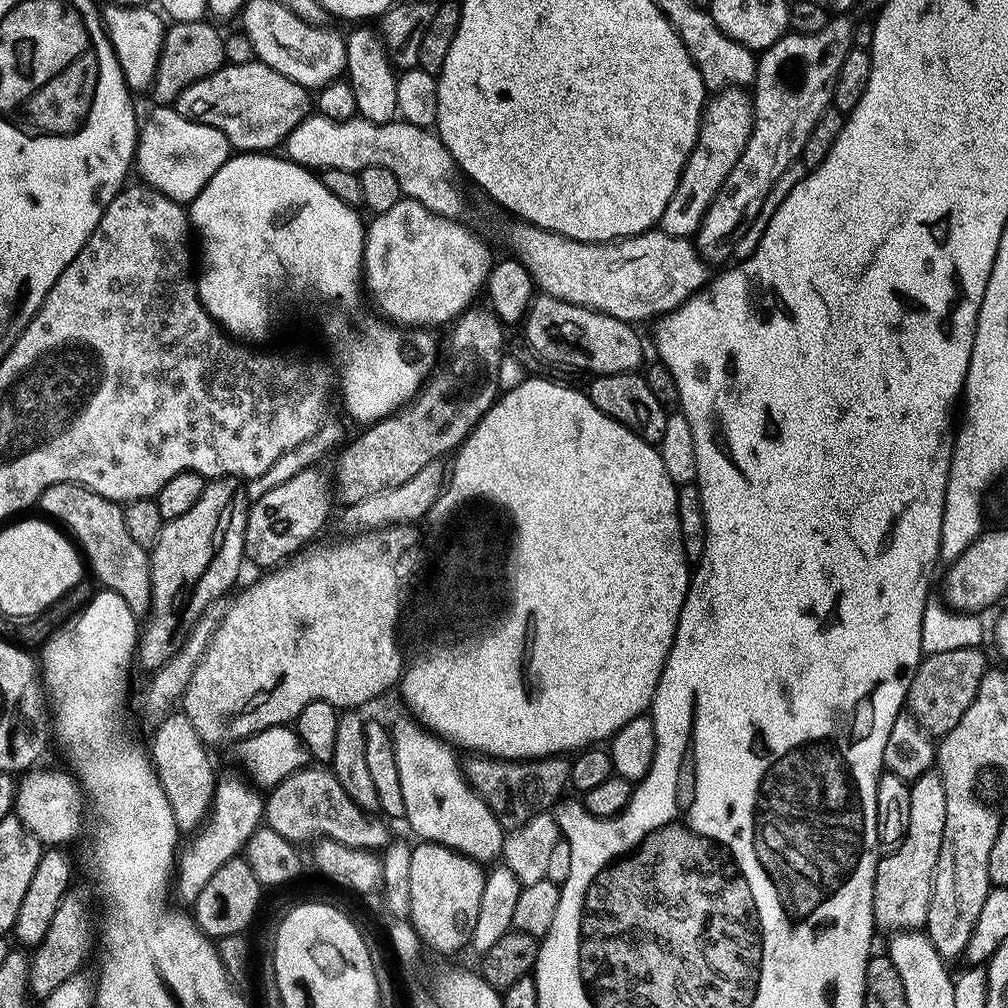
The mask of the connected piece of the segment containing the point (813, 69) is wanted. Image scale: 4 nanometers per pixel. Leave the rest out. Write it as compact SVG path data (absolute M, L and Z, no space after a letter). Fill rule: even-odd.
M844 14L829 18L826 26L822 26L822 30L818 30L815 34L789 31L781 40L774 42L774 46L759 53L754 81L756 92L751 93L754 126L750 134L750 142L746 142L746 150L742 150L742 158L734 162L734 170L726 174L726 182L722 182L718 194L714 194L714 202L710 202L710 210L706 210L694 237L696 251L709 265L715 266L720 263L723 265L733 259L732 251L734 246L738 246L738 238L742 238L750 222L758 218L758 210L762 210L762 202L766 202L766 194L774 190L774 182L778 182L778 178L786 174L788 167L803 157L806 138L810 138L810 130L814 130L818 118L822 118L822 114L827 112L832 104L838 70L842 70L842 62L846 62L846 54L854 47L854 24L848 21L848 18Z

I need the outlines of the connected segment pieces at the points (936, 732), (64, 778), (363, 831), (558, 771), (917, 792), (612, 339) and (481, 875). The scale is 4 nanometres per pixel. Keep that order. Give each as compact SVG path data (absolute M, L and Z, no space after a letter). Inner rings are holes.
M981 647L926 654L915 669L905 700L907 711L931 737L942 738L969 709L978 686L988 671Z
M32 767L23 773L17 781L13 813L22 822L34 838L38 838L44 846L64 846L67 840L72 840L80 832L80 819L86 816L86 808L80 805L82 789L75 775L64 772L39 772L39 767Z
M306 766L290 773L284 780L270 788L264 802L264 820L282 838L300 846L307 836L342 842L351 848L383 850L390 837L385 821L379 815L365 812L355 804L349 794L339 785L334 773L320 766Z
M472 754L469 757L469 760L465 759L462 764L464 779L480 795L482 802L486 802L486 806L490 806L490 810L506 830L518 828L526 822L530 822L530 818L555 809L565 795L564 788L569 787L570 763L560 754L538 760L499 760L497 756L483 754Z
M935 770L922 774L910 784L910 826L906 838L894 851L881 855L876 862L874 878L874 918L876 928L887 930L920 930L930 914L932 879L942 850L942 830L946 825L946 790Z
M533 295L532 304L522 321L523 328L523 343L549 365L565 364L568 368L577 368L592 376L605 376L634 372L641 367L640 363L645 363L644 344L633 325L618 318L610 318L610 314L562 302L562 298Z
M420 842L410 854L410 910L408 916L412 929L420 935L421 945L433 948L436 952L456 952L467 945L472 938L472 931L478 922L478 914L482 906L482 890L486 872L477 861L455 852L441 844Z

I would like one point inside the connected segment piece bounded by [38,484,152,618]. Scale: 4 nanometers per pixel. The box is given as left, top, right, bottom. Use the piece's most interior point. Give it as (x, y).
(98, 522)

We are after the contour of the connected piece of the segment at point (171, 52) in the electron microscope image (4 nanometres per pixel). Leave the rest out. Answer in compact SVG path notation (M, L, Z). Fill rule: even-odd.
M207 19L198 21L178 21L169 23L164 29L162 54L158 58L158 70L150 89L152 104L156 106L175 105L178 94L194 82L214 74L226 63L224 57L224 40L220 32Z

